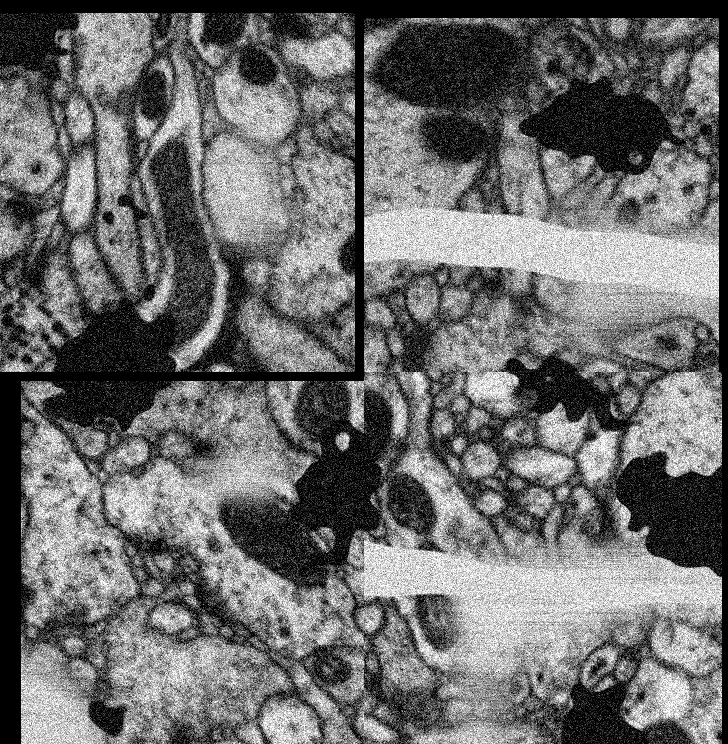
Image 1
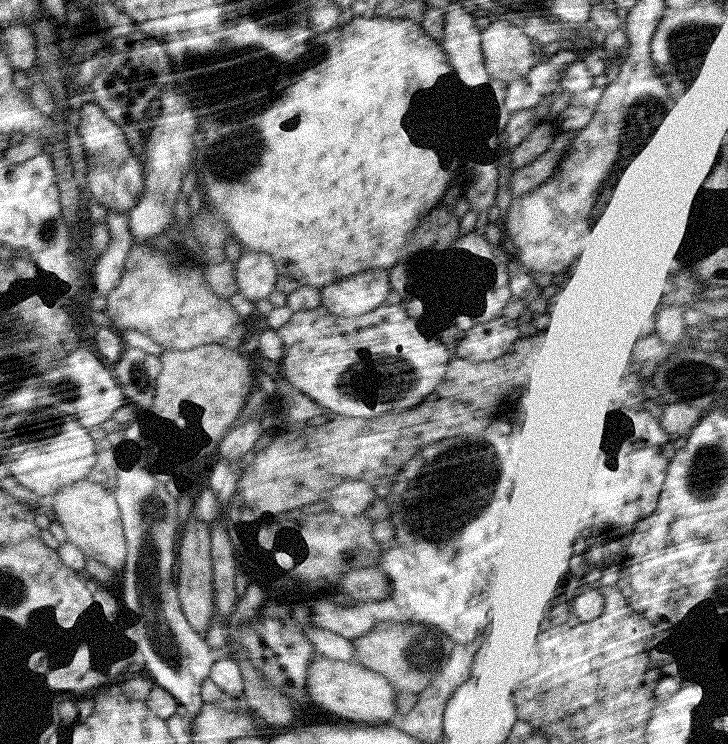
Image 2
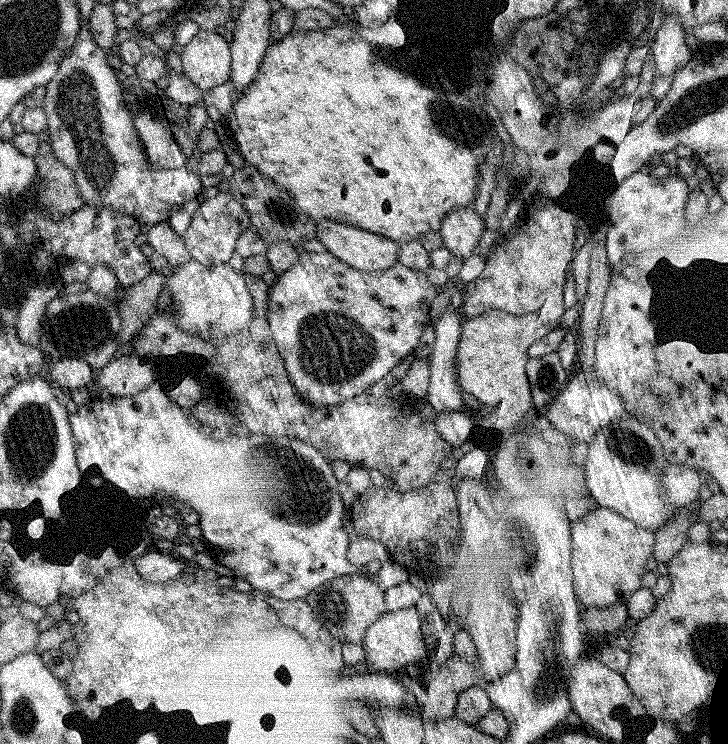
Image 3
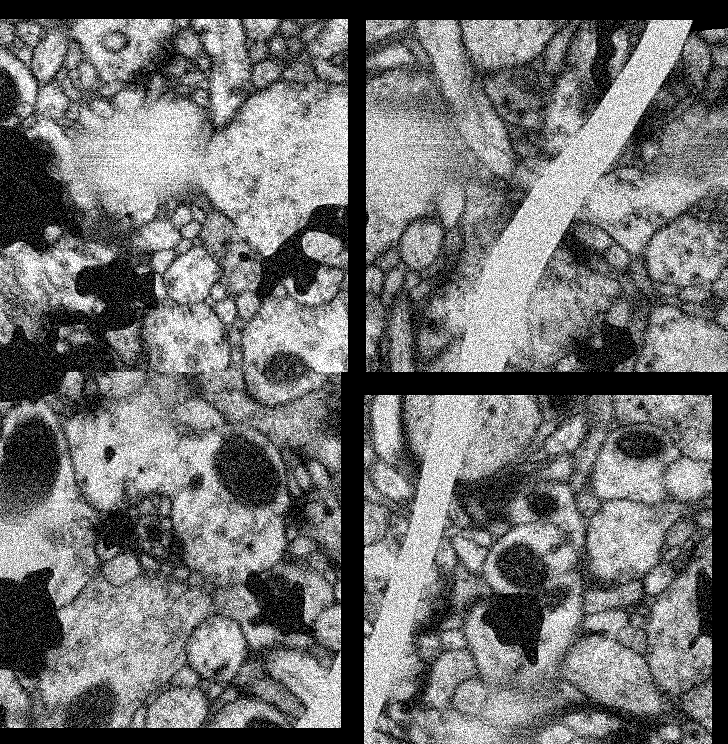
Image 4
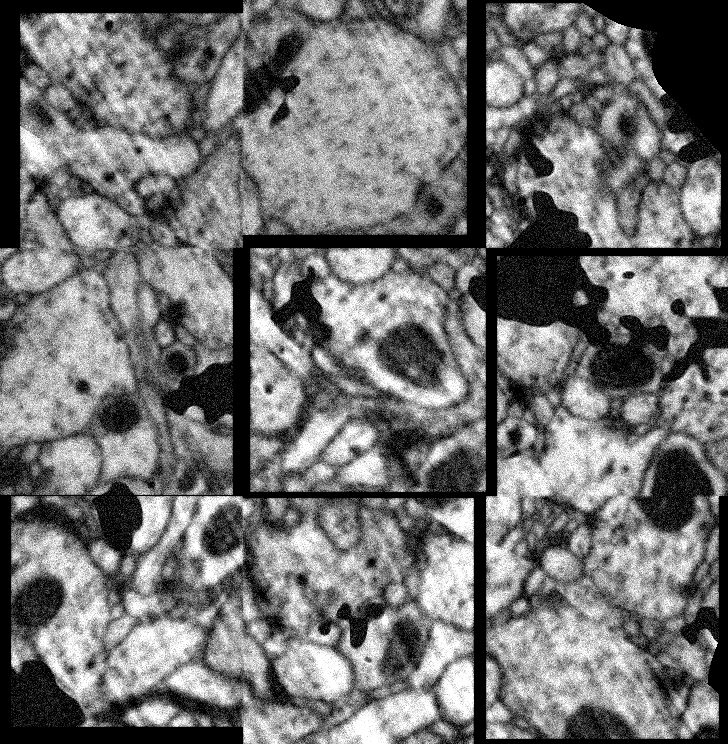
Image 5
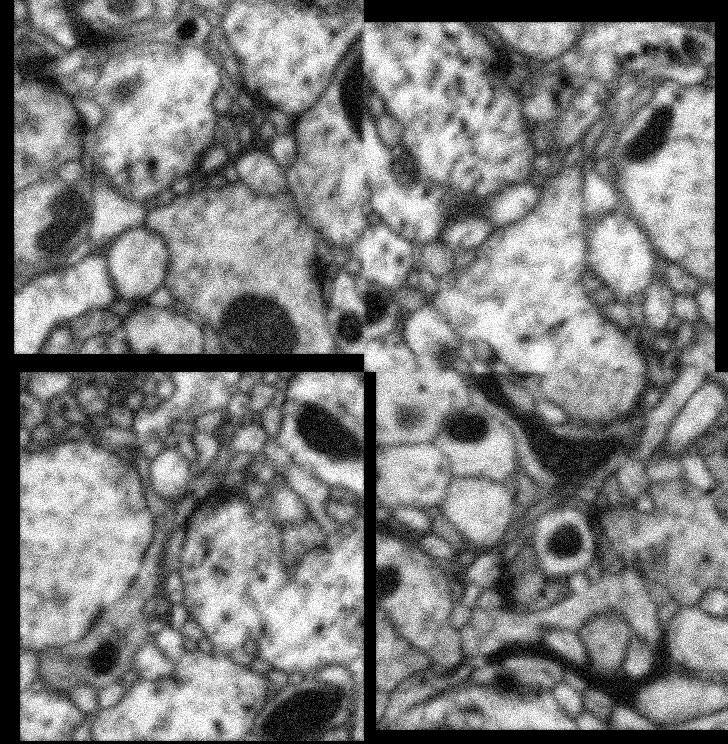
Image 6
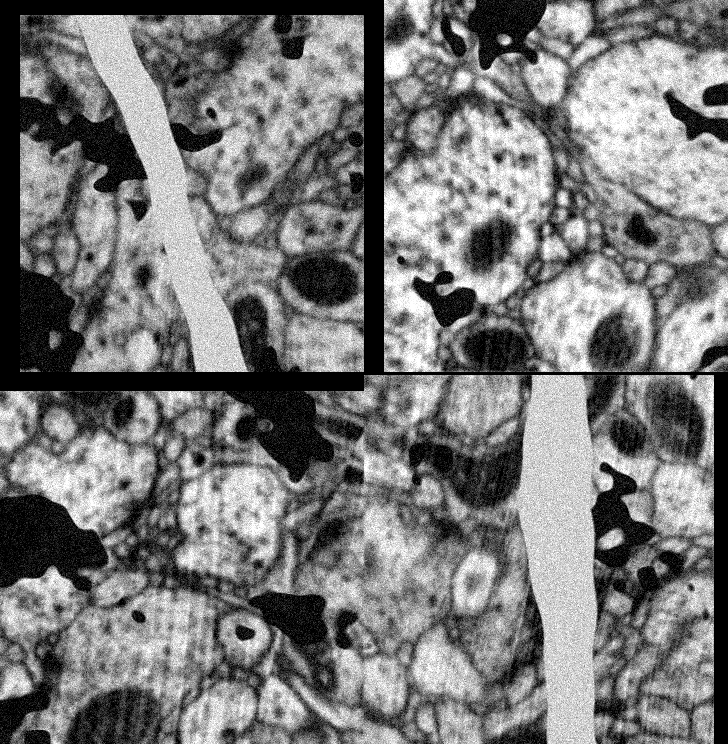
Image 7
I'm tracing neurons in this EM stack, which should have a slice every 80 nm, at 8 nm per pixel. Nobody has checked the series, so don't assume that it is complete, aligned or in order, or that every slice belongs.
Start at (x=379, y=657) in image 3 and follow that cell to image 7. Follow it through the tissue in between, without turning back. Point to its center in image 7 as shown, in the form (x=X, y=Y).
(x=384, y=686)

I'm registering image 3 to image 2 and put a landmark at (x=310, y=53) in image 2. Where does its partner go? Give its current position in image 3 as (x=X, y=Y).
(x=386, y=47)

